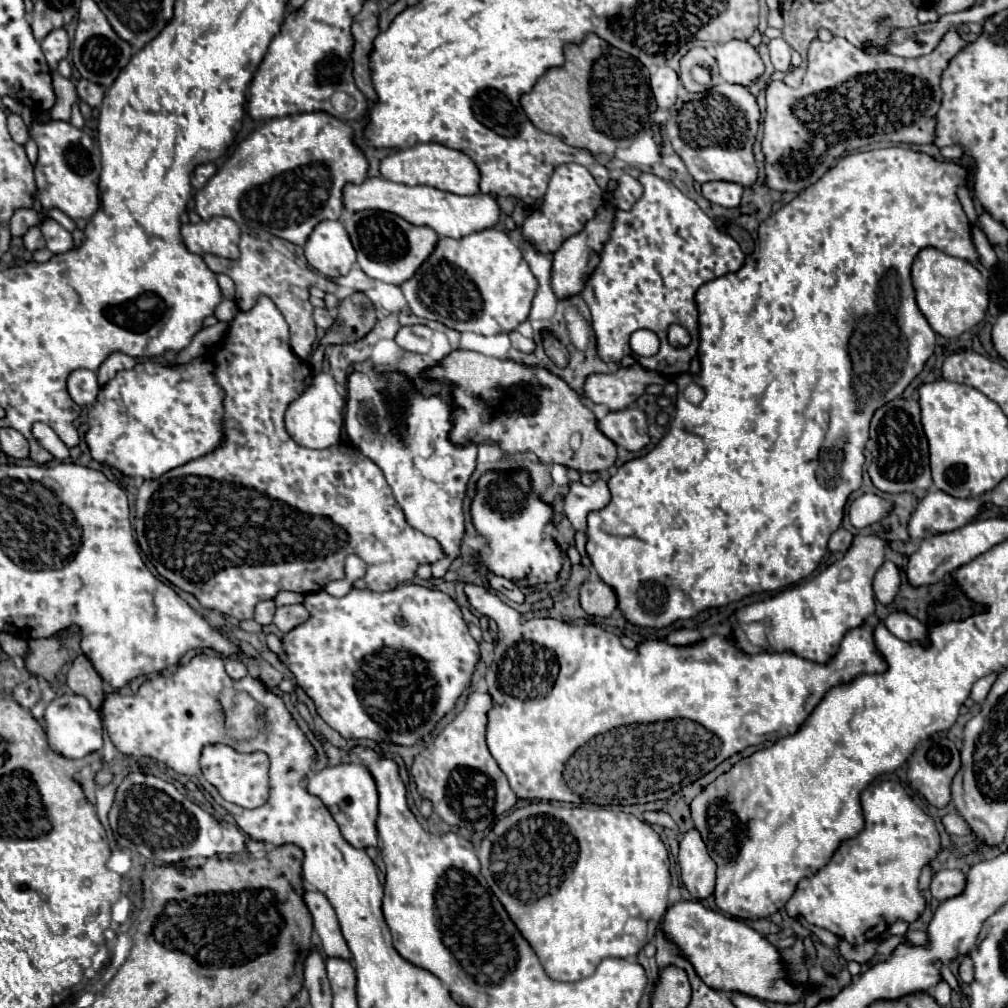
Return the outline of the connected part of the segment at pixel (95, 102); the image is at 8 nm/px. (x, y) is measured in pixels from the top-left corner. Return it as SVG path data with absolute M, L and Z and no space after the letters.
M81 79L77 83L77 93L79 93L79 99L89 103L91 107L101 107L103 97L105 97L105 87L103 85L95 85L93 81Z

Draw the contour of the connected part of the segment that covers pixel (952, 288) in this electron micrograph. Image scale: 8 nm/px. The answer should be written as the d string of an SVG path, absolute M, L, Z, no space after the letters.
M927 247L919 251L911 269L911 277L917 305L935 333L943 337L959 337L983 321L989 305L987 285L981 279L981 273L969 261L951 257L935 247Z

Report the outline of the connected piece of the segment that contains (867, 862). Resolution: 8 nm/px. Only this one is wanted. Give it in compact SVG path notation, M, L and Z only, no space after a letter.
M881 781L869 785L861 793L861 805L865 815L865 829L857 837L845 841L833 853L831 861L823 869L819 869L813 877L805 877L803 881L799 881L797 891L787 901L789 917L793 919L803 917L807 923L827 929L851 945L873 941L879 935L883 935L891 923L899 919L913 923L923 913L925 901L917 889L919 875L921 869L927 863L931 863L941 851L939 831L933 819L911 801L911 797L899 783Z

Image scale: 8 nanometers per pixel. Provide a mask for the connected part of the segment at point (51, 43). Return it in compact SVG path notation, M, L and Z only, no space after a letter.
M55 29L51 31L43 41L41 41L41 49L43 49L43 55L51 67L51 71L57 69L59 61L67 57L69 53L69 37L65 33L65 29Z

